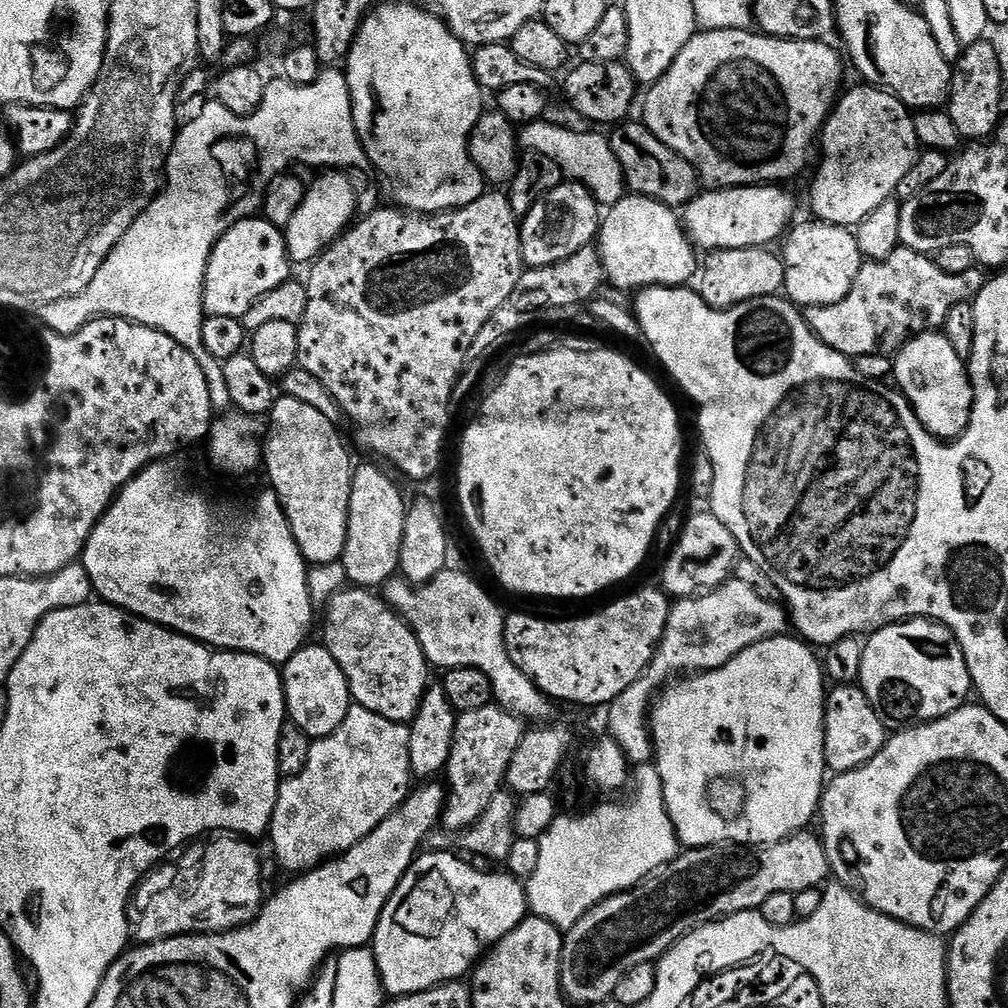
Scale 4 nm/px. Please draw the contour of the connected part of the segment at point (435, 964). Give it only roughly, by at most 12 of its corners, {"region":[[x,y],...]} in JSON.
{"region":[[421,853],[372,939],[392,998],[465,977],[527,889]]}

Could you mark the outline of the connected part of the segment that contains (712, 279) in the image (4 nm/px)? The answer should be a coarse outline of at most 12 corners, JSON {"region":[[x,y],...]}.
{"region":[[767,247],[709,251],[698,291],[712,308],[775,296],[784,261]]}

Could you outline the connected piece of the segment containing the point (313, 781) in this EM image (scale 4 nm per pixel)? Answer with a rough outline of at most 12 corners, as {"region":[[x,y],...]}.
{"region":[[356,706],[281,783],[291,874],[349,852],[408,799],[408,724]]}

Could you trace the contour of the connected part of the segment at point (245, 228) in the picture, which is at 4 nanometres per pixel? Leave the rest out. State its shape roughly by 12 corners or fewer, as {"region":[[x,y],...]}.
{"region":[[263,218],[217,240],[208,316],[243,318],[293,275],[284,233]]}

